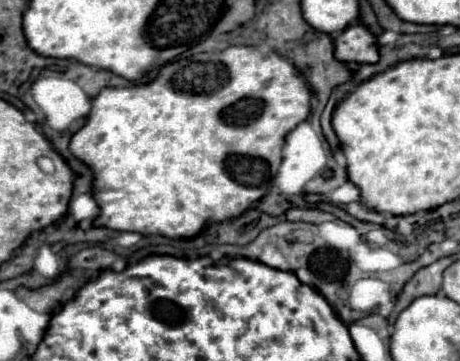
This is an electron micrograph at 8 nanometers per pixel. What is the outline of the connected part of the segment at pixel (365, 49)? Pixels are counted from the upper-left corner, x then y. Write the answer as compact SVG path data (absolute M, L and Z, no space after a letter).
M361 23L349 25L339 37L335 37L335 57L343 63L377 63L377 37Z

